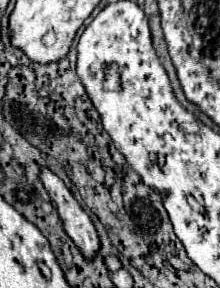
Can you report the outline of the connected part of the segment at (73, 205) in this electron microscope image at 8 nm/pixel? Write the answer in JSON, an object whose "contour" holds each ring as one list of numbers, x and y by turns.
{"contour":[[42,170,40,174,44,188,48,190,54,206,58,208,60,220,64,224,64,232,72,238,84,258,92,260,100,250,100,238,94,228,92,218,82,210,78,200,66,188,66,184,50,170]]}

